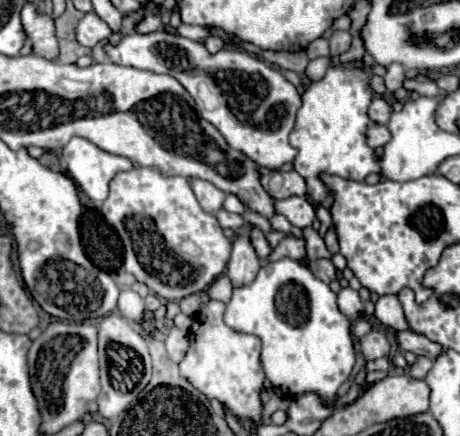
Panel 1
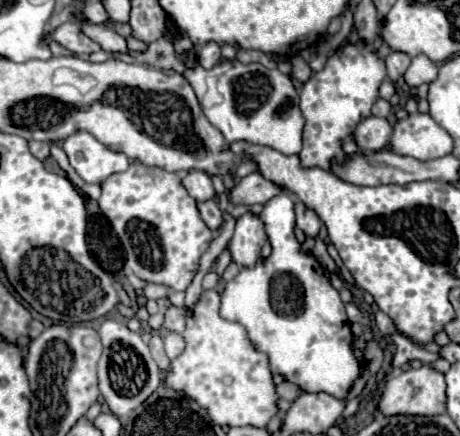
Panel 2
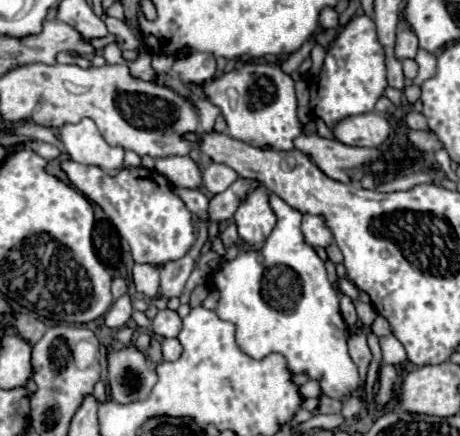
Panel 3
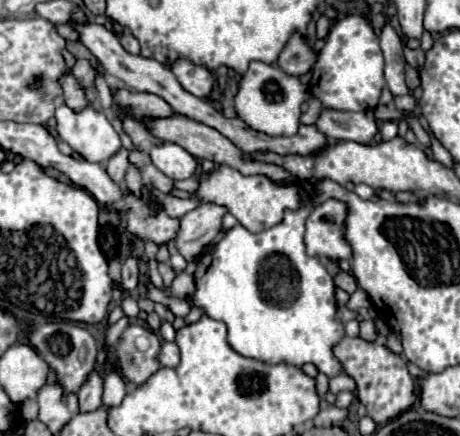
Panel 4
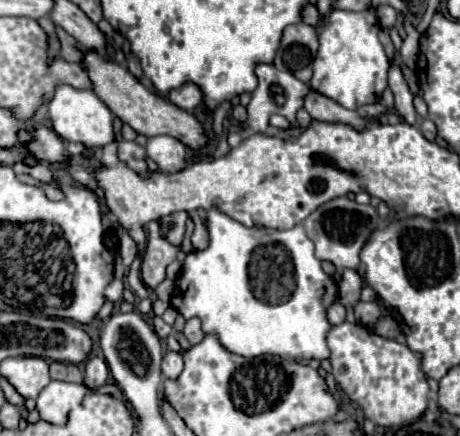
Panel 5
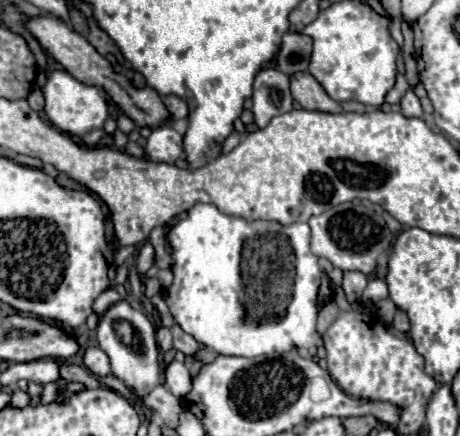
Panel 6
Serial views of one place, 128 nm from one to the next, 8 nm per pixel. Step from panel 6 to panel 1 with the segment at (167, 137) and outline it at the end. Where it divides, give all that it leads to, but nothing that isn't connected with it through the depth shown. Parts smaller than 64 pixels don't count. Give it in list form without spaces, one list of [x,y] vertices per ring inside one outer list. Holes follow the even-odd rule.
[[[192,178],[190,186],[192,186],[192,190],[194,190],[194,194],[196,194],[198,202],[200,202],[200,206],[206,212],[214,214],[216,210],[222,208],[222,202],[224,202],[226,194],[222,190],[218,190],[214,184],[210,184],[206,180],[200,180],[200,178]]]

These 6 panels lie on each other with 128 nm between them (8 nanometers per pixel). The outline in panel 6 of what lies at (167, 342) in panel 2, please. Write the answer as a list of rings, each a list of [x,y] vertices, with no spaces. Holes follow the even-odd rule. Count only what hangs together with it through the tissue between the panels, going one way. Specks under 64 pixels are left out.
[[[172,362],[166,368],[166,386],[176,398],[184,398],[192,390],[192,376],[182,362]]]

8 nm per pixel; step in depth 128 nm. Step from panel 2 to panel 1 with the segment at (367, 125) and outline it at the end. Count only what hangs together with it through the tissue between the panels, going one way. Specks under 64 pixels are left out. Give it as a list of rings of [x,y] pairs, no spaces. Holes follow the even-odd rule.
[[[370,122],[368,124],[368,130],[366,130],[366,140],[368,140],[368,146],[370,148],[384,146],[386,142],[390,142],[390,130],[384,124]]]

